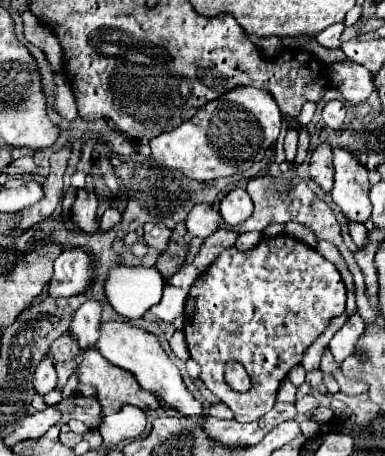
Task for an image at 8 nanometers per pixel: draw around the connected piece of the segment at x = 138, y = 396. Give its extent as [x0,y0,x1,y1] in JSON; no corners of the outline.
[76,348,160,416]

